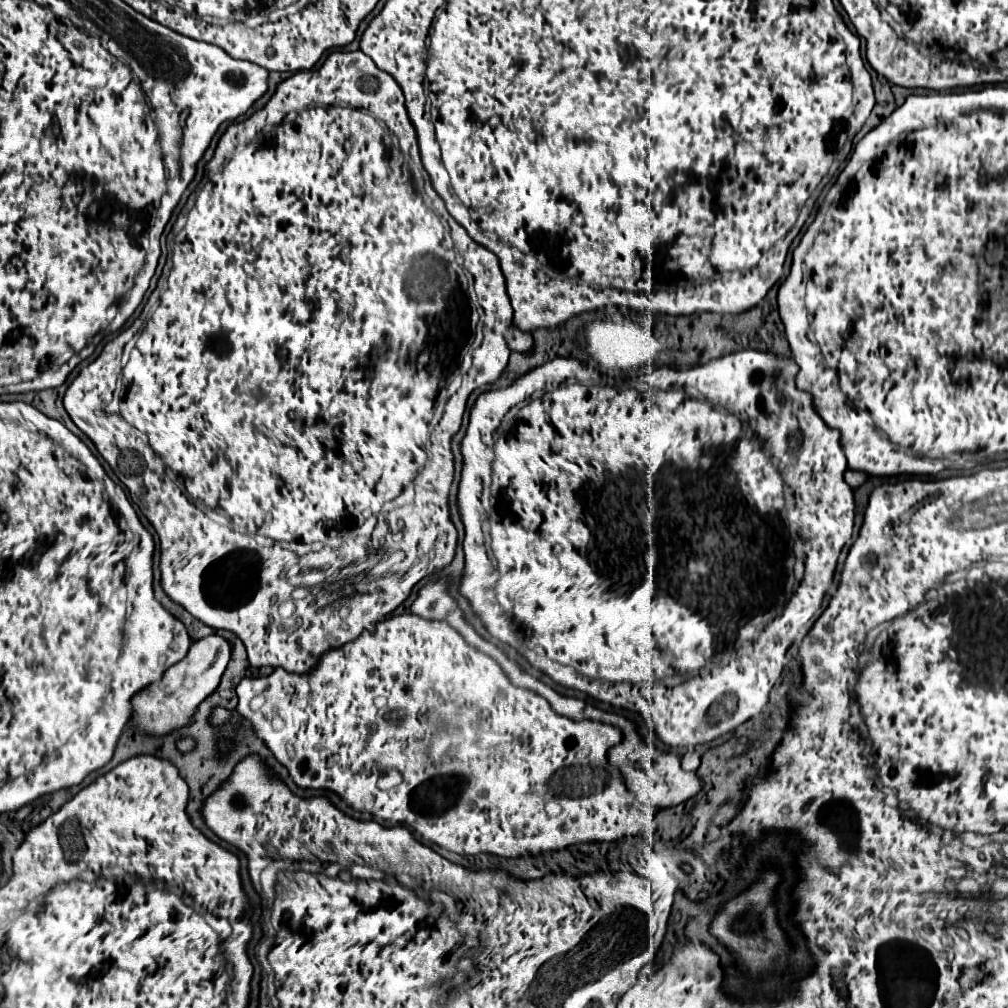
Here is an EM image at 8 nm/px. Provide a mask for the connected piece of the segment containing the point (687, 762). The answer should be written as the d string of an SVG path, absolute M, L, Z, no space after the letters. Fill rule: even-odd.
M689 750L683 754L683 768L685 770L697 770L700 766L701 757L695 750Z

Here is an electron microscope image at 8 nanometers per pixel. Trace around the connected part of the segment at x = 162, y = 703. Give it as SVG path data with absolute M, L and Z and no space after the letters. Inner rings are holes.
M213 634L203 640L197 640L191 644L189 654L173 664L161 678L161 682L155 682L145 692L133 696L133 722L135 726L141 726L141 730L149 730L151 734L167 734L169 730L181 728L189 724L189 718L193 710L215 692L219 686L221 674L227 668L231 656L231 646L225 638Z

